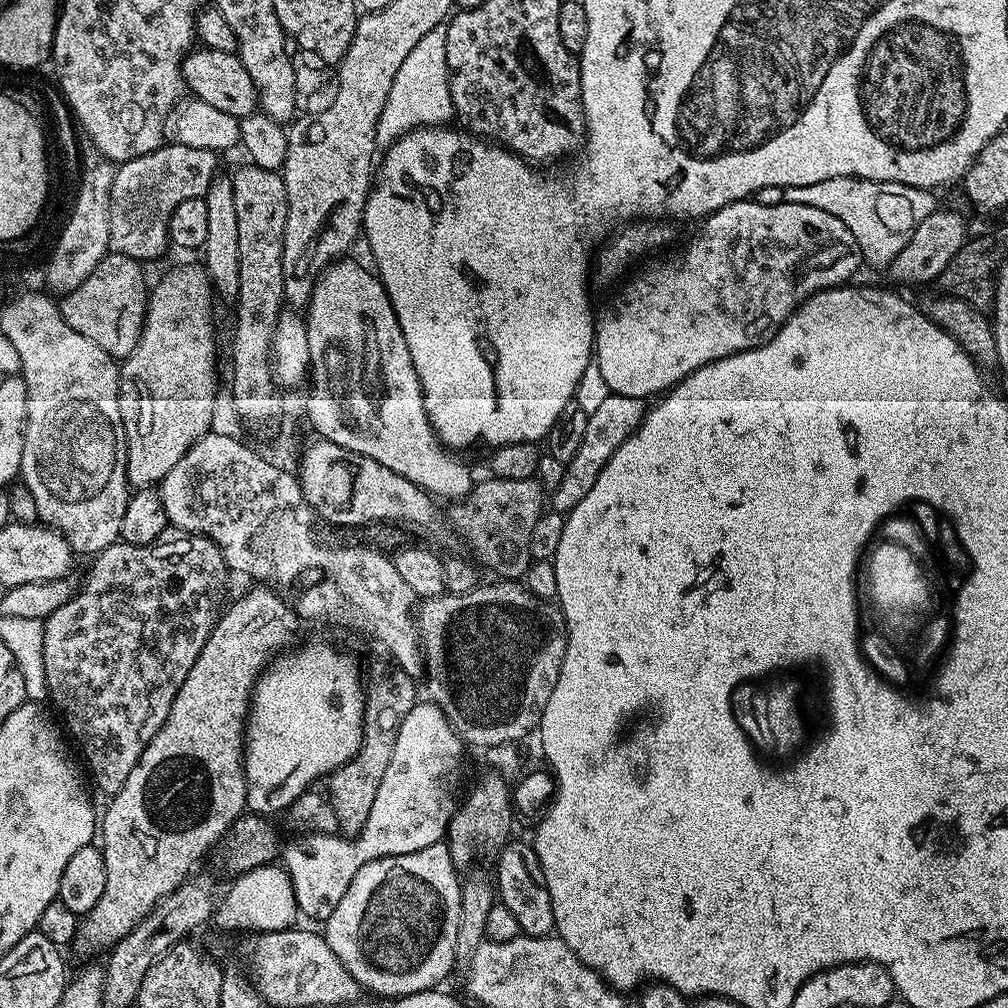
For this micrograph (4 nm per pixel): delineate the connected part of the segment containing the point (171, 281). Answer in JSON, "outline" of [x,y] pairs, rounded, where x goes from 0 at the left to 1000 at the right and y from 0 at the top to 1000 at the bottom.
{"outline":[[[197,261],[179,262],[176,266],[169,267],[155,283],[150,283],[147,295],[147,311],[143,313],[143,326],[137,335],[137,343],[133,343],[130,351],[122,354],[121,360],[118,362],[119,394],[117,395],[117,403],[121,407],[121,419],[127,439],[125,470],[127,471],[128,481],[132,485],[158,481],[163,472],[169,470],[169,466],[173,466],[173,462],[177,462],[177,458],[181,458],[185,446],[188,446],[188,442],[192,442],[192,438],[196,438],[201,433],[205,433],[211,428],[210,416],[214,413],[214,325],[210,322],[210,298],[212,299],[210,279],[207,278],[206,271]]]}

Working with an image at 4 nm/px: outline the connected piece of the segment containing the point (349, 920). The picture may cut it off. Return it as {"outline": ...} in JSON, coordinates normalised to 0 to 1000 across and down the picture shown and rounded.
{"outline":[[[436,835],[407,847],[395,847],[391,850],[381,850],[378,853],[367,854],[365,858],[359,859],[352,867],[350,873],[347,875],[346,882],[343,883],[343,887],[339,888],[339,893],[332,900],[331,905],[327,907],[325,913],[320,914],[319,928],[322,935],[327,938],[327,942],[331,942],[335,954],[339,954],[339,958],[355,973],[362,985],[370,984],[373,988],[396,990],[406,988],[407,986],[415,986],[416,984],[427,984],[434,978],[439,977],[437,975],[447,966],[448,960],[451,961],[453,959],[450,935],[454,935],[456,878],[458,873],[456,869],[455,871],[452,870],[452,864],[454,864],[454,861],[449,854],[443,836]]]}

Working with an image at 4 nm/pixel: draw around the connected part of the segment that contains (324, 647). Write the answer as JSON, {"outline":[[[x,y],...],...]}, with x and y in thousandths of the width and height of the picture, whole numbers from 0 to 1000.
{"outline":[[[310,639],[307,643],[298,643],[295,647],[289,647],[275,650],[266,662],[258,668],[254,681],[250,684],[242,736],[242,771],[248,787],[244,802],[250,808],[267,808],[266,806],[278,805],[278,807],[281,807],[289,802],[291,794],[294,794],[299,786],[307,785],[308,780],[313,779],[310,778],[313,774],[318,773],[317,775],[320,775],[328,770],[331,764],[335,764],[343,756],[347,756],[347,752],[351,752],[351,748],[355,748],[355,744],[359,740],[359,732],[361,731],[361,688],[363,683],[359,678],[359,663],[353,660],[352,653],[344,651],[341,647],[336,647],[329,639]]]}

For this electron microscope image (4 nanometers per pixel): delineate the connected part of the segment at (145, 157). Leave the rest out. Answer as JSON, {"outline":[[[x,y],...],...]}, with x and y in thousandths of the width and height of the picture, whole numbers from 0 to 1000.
{"outline":[[[164,141],[160,143],[157,149],[153,149],[149,153],[141,153],[137,157],[132,159],[122,160],[116,166],[113,173],[113,181],[109,185],[109,240],[107,241],[108,247],[111,250],[116,250],[122,254],[128,254],[134,258],[140,260],[146,260],[151,258],[154,254],[159,254],[163,250],[163,245],[168,245],[169,239],[167,236],[167,221],[169,220],[169,212],[173,212],[173,204],[177,204],[177,200],[185,200],[188,196],[199,196],[202,191],[206,189],[206,186],[210,183],[210,180],[214,178],[216,174],[216,168],[214,168],[214,159],[216,159],[215,152],[208,149],[200,149],[193,145],[185,145],[184,143],[177,143],[174,141]]]}

